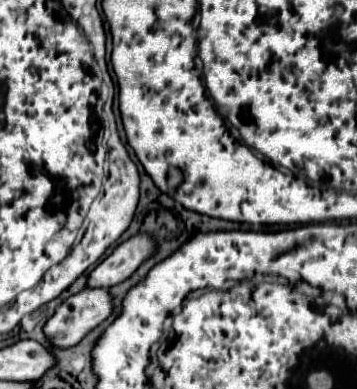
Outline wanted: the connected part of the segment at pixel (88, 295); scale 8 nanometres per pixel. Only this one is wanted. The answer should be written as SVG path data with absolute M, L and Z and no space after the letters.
M86 288L64 300L46 322L44 332L54 346L70 348L112 314L112 294L104 288Z

